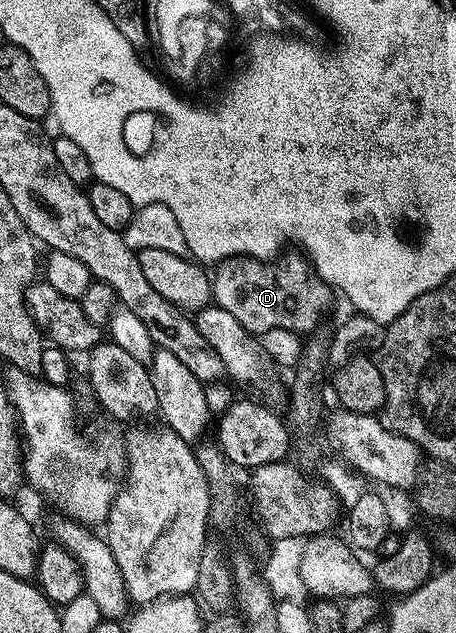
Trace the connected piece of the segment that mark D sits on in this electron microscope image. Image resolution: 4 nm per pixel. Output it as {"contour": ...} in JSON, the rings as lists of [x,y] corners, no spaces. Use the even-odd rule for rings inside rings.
{"contour":[[[300,253],[287,254],[274,261],[244,256],[225,259],[211,274],[212,301],[223,308],[223,312],[231,312],[231,316],[254,336],[260,336],[270,328],[287,328],[298,336],[312,334],[322,325],[321,317],[329,306],[331,290]]]}

